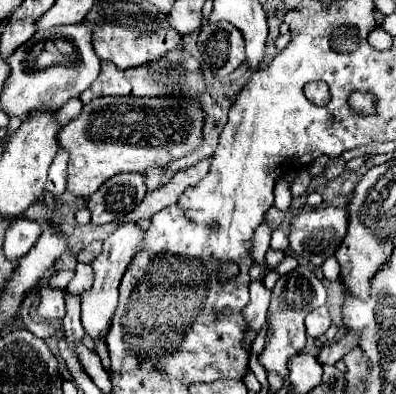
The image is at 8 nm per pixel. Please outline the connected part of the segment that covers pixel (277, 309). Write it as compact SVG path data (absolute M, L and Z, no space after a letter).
M297 267L291 273L285 273L279 277L275 289L273 289L273 297L271 297L271 305L267 311L267 319L269 319L269 329L271 329L271 337L265 343L265 349L259 353L259 361L261 365L265 365L267 371L277 371L281 377L289 375L287 369L287 361L301 353L305 347L305 317L307 313L311 313L313 309L325 305L327 301L327 291L323 281L307 267Z

